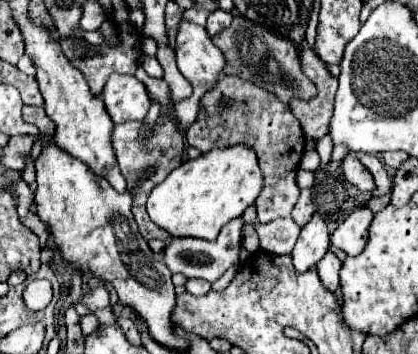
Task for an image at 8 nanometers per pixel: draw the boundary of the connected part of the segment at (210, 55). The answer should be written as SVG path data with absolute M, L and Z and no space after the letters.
M181 22L177 32L177 66L181 74L191 82L195 100L215 88L227 60L223 52L213 44L207 30L193 24Z

